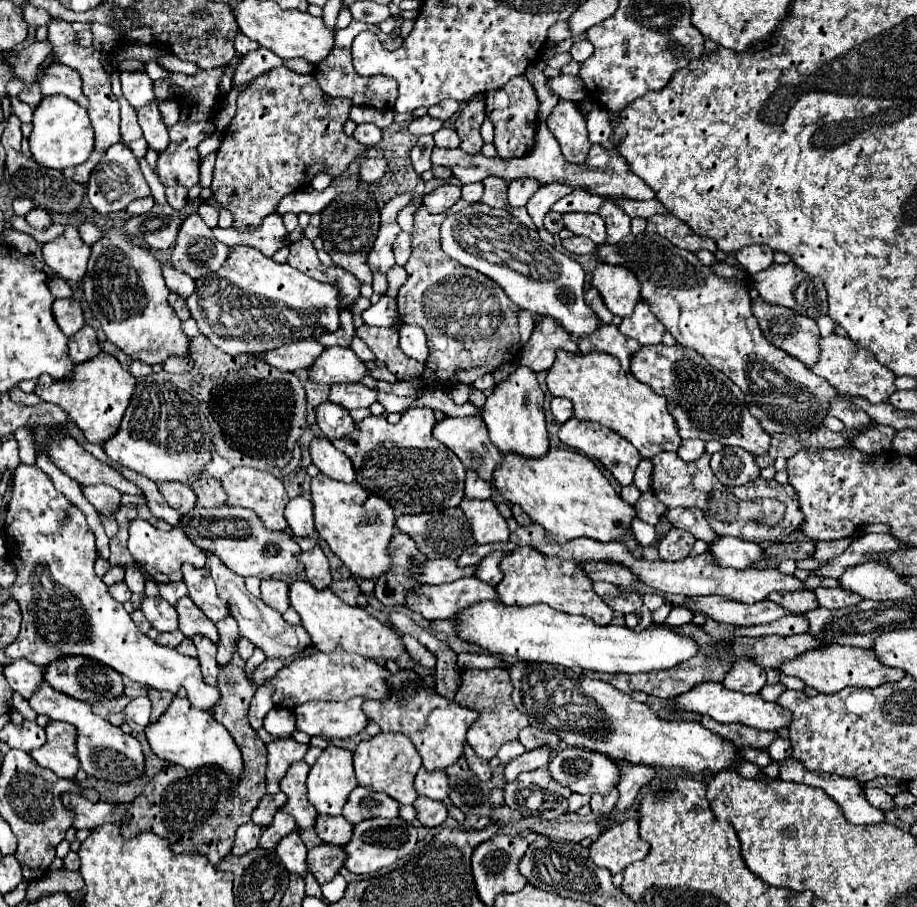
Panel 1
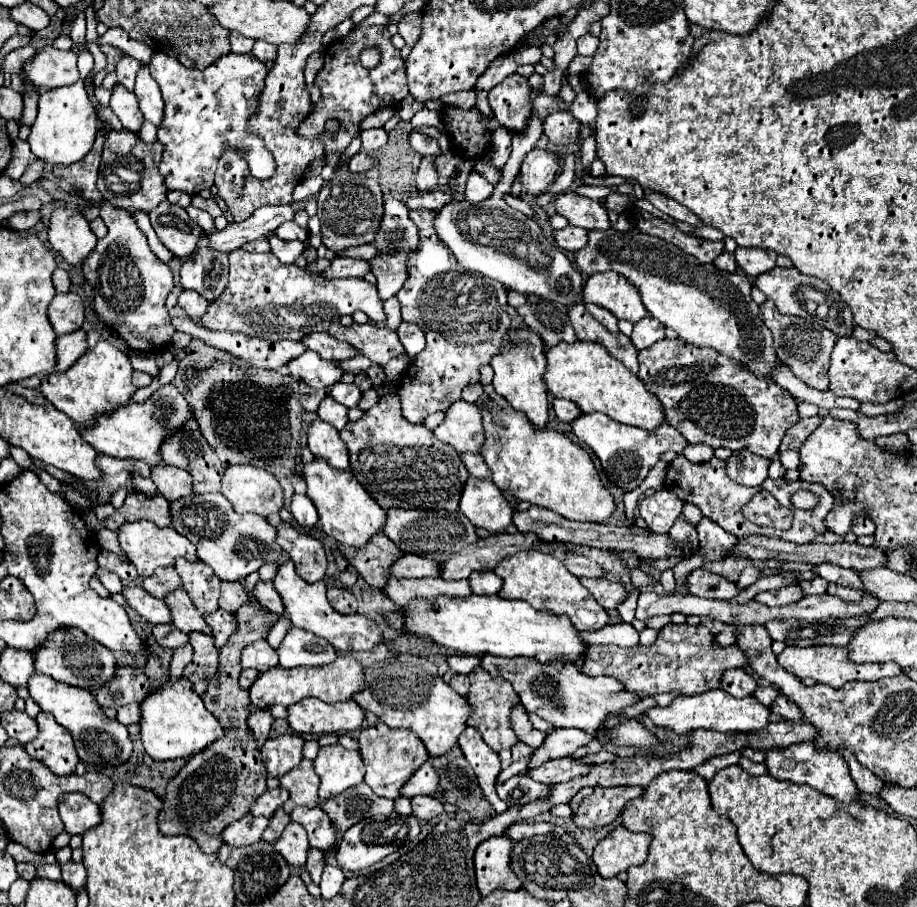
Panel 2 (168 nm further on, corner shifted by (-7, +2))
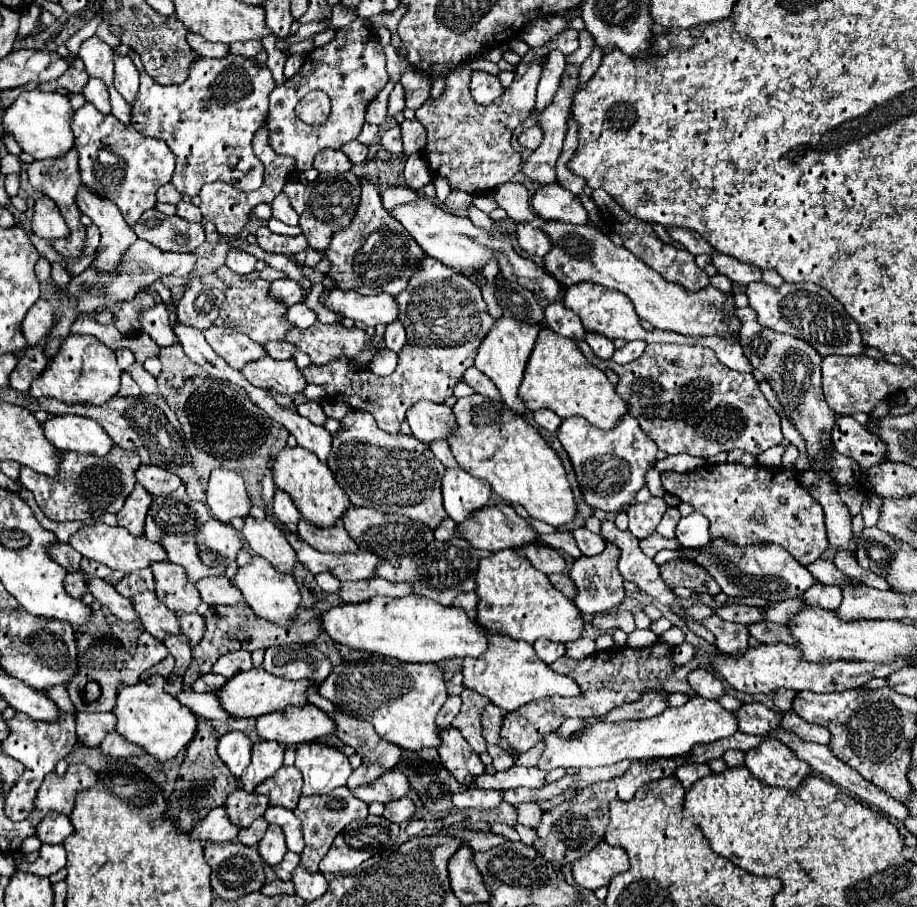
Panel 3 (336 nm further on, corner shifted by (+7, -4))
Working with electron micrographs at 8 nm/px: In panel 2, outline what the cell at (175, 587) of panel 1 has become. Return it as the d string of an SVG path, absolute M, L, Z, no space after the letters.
M158 568L152 576L144 578L142 588L154 596L154 598L164 598L168 592L172 592L174 588L180 588L180 576L176 574L174 568Z

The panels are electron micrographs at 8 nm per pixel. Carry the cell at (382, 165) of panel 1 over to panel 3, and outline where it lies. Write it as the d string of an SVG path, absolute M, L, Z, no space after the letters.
M322 150L322 154L314 158L314 168L320 172L348 172L352 162L340 150Z

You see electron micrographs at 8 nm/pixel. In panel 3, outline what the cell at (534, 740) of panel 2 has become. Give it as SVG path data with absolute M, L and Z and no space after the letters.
M488 704L482 714L482 734L488 744L500 742L500 728L504 722L504 712L496 704Z

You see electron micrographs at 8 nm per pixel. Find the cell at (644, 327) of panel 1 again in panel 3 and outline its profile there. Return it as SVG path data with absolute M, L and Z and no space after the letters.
M644 340L626 342L626 346L622 346L622 348L618 348L618 350L614 352L612 360L614 360L616 364L628 364L628 362L640 358L642 352L644 352L644 348L646 348L646 342L644 342Z

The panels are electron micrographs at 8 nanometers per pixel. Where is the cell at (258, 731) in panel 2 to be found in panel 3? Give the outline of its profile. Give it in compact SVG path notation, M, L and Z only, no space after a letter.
M232 730L220 738L218 756L232 770L236 778L240 778L242 770L250 764L252 758L252 742L244 732Z

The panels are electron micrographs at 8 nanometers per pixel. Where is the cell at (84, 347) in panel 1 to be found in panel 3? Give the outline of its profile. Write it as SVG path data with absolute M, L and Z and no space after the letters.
M30 346L12 370L10 386L18 392L28 392L32 380L36 380L48 368L48 362L50 358L46 356L42 346Z

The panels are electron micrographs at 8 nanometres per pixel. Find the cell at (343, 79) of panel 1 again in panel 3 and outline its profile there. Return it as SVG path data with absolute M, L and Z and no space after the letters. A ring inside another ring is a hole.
M356 18L346 28L336 30L332 42L322 48L314 48L304 56L304 64L290 80L282 86L276 86L270 94L270 112L268 112L268 128L270 128L270 146L278 154L288 154L296 158L296 170L304 172L312 168L312 162L318 152L332 148L340 150L342 144L356 140L362 124L366 106L382 92L386 82L390 80L386 72L386 58L378 36L364 26L364 18ZM322 90L328 94L332 102L332 112L328 122L322 126L304 124L294 108L306 96L306 92Z

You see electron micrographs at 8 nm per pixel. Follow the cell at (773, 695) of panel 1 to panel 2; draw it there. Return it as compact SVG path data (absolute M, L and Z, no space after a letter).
M756 688L756 692L754 692L754 698L766 706L770 706L776 696L778 696L778 690L774 690L774 688Z

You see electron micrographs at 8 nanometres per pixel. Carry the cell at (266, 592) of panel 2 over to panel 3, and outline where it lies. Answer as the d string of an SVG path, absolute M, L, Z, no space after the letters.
M214 576L214 578L202 578L198 584L200 596L206 604L238 604L238 602L246 602L242 592L230 582L230 578L226 576Z

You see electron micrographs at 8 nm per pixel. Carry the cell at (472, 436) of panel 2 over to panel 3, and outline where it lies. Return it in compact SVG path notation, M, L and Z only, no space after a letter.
M416 402L406 414L406 422L412 428L412 436L424 444L448 440L456 430L456 416L452 408L434 402Z

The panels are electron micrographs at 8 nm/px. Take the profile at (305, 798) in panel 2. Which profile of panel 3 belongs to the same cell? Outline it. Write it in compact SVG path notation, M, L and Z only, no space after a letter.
M282 766L278 774L258 786L256 794L268 794L270 806L284 806L288 810L294 810L298 806L300 790L302 774L296 770L296 766Z

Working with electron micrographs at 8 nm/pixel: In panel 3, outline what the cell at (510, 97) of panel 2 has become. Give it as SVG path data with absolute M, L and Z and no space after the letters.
M474 70L472 72L472 82L470 82L470 92L472 92L474 102L486 106L486 104L494 102L504 92L504 88L502 88L502 84L496 76L492 76L488 72Z

